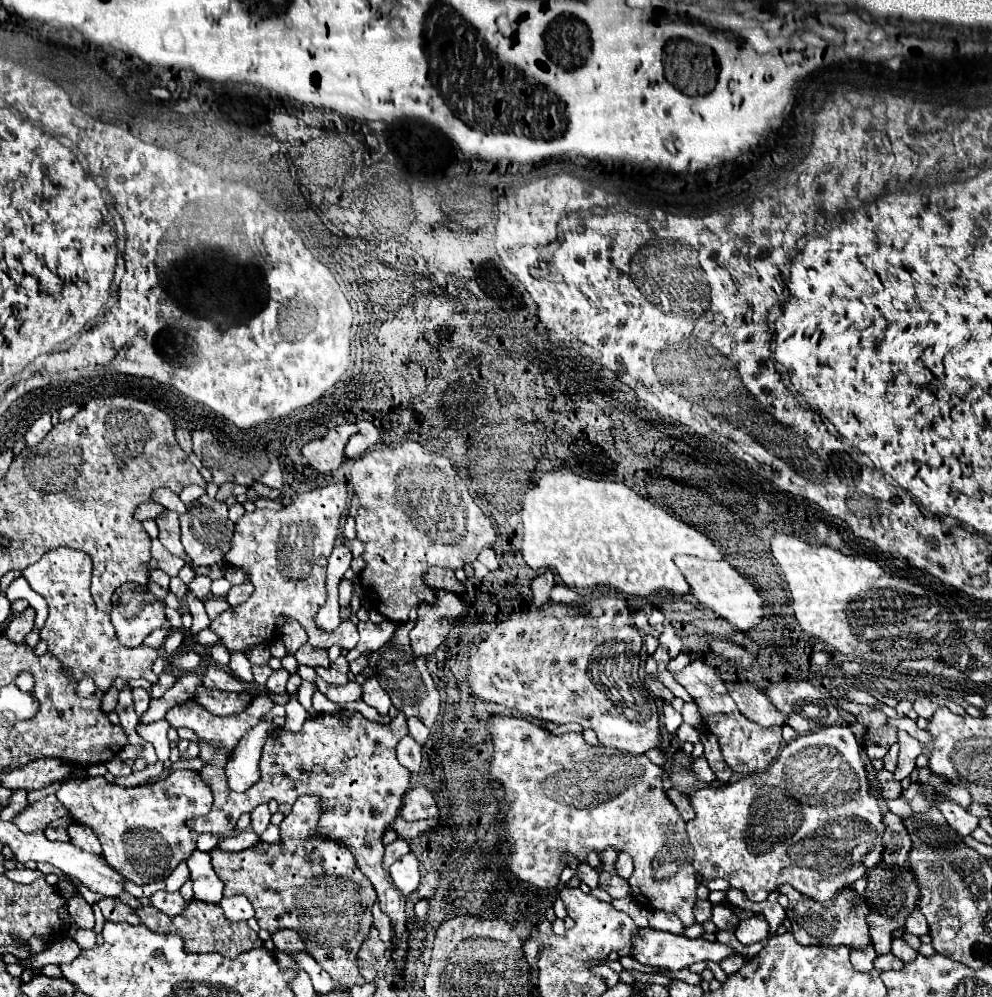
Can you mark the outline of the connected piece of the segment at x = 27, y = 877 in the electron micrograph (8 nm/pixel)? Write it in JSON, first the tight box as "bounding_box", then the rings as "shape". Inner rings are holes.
{"bounding_box":[5,868,45,885],"shape":[[[29,868],[6,870],[5,875],[10,880],[24,885],[31,884],[39,878],[45,878],[45,875],[40,870]]]}

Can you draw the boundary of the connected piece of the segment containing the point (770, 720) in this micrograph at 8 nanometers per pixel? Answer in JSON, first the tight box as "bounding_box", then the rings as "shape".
{"bounding_box":[729,682,785,726],"shape":[[[737,682],[729,684],[729,694],[733,696],[739,712],[761,726],[781,726],[785,716],[773,708],[771,700],[763,690],[759,690],[751,682]]]}

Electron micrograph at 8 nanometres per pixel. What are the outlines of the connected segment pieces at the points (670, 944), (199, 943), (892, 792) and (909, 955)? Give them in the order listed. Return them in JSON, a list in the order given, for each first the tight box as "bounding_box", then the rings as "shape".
[{"bounding_box":[633,928,739,970],"shape":[[[645,928],[645,930],[639,930],[639,936],[637,936],[637,942],[633,946],[633,958],[639,960],[641,964],[649,964],[649,966],[663,966],[665,970],[681,970],[685,966],[691,966],[695,962],[701,962],[701,960],[711,960],[711,962],[721,962],[729,956],[735,956],[739,952],[735,952],[731,946],[725,946],[725,944],[719,944],[719,942],[709,942],[705,938],[687,938],[687,936],[677,936],[677,934],[669,934],[669,932],[659,932],[659,930],[653,930],[653,928]]]},{"bounding_box":[135,900,263,958],"shape":[[[191,900],[187,904],[185,912],[181,912],[177,916],[167,916],[163,912],[155,910],[153,906],[135,908],[135,914],[139,916],[141,924],[145,924],[151,932],[181,936],[183,938],[183,948],[187,952],[193,952],[193,954],[217,952],[217,954],[221,954],[225,958],[237,958],[241,952],[249,952],[253,948],[263,946],[263,942],[257,936],[257,932],[253,932],[247,922],[231,922],[231,920],[227,920],[223,916],[219,904],[207,904],[207,902],[201,902],[201,900]]]},{"bounding_box":[873,770,903,798],"shape":[[[877,770],[877,772],[875,772],[873,788],[875,788],[877,794],[883,796],[883,798],[899,798],[899,794],[903,792],[901,784],[895,782],[893,776],[891,776],[891,772],[887,772],[887,770]]]},{"bounding_box":[891,938,917,962],"shape":[[[897,938],[893,940],[893,946],[891,946],[891,954],[895,954],[899,960],[903,962],[911,962],[917,958],[917,950],[913,950],[903,938]]]}]

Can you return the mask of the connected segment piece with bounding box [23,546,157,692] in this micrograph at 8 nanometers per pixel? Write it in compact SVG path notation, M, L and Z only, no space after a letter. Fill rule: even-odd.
M55 548L49 550L47 554L43 554L43 558L35 564L31 564L27 570L23 570L23 578L29 582L29 586L41 594L49 606L49 618L45 622L45 626L41 628L39 636L41 640L45 640L49 644L49 654L53 654L59 662L61 668L65 668L65 672L69 674L69 678L73 682L79 682L83 676L93 678L95 686L103 692L107 692L115 678L145 678L149 680L149 684L157 682L157 676L153 674L151 666L157 660L157 650L149 648L149 646L139 646L139 648L125 648L119 640L117 634L113 632L113 624L109 620L107 612L99 612L97 606L93 604L89 586L91 586L91 560L85 552L79 550L71 550L71 548Z

